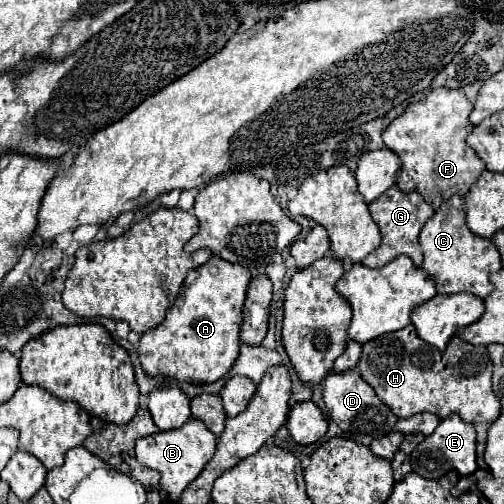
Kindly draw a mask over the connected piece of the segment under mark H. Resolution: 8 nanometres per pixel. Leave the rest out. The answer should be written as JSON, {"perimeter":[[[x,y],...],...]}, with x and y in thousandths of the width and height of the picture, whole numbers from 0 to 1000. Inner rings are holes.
{"perimeter":[[[819,645],[764,661],[720,685],[720,704],[708,724],[716,748],[744,772],[752,792],[792,827],[823,819],[863,819],[883,831],[899,819],[927,831],[927,839],[970,839],[990,827],[994,804],[974,764],[974,708],[962,685],[935,685],[899,669],[883,700],[831,673]]]}

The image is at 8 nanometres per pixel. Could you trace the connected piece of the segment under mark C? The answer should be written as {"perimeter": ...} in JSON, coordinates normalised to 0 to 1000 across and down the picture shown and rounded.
{"perimeter":[[[911,387],[891,391],[863,427],[835,454],[835,490],[843,502],[839,534],[863,554],[867,581],[935,581],[962,593],[978,565],[970,558],[970,542],[994,534],[994,510],[974,474],[958,474],[938,466],[923,446],[923,415],[919,395]]]}

